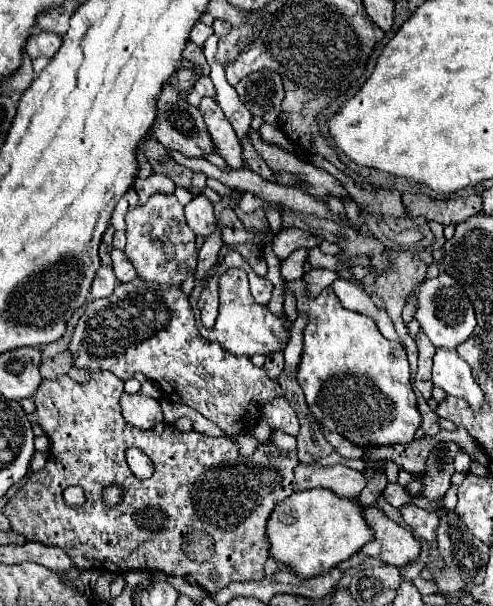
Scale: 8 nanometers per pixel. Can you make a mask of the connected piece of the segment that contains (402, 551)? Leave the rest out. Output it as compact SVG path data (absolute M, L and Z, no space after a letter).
M367 506L363 508L363 512L367 526L375 534L375 538L361 548L365 556L381 558L385 564L395 564L395 566L403 566L419 556L421 544L409 530L389 520L375 506Z

